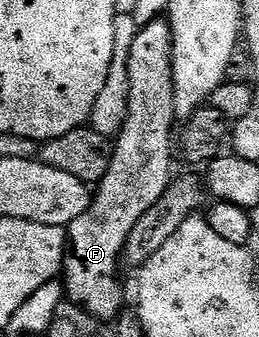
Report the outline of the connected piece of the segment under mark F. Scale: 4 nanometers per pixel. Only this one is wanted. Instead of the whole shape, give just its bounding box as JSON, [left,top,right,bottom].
[62,17,178,320]

